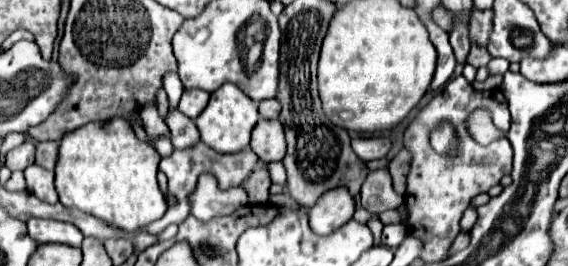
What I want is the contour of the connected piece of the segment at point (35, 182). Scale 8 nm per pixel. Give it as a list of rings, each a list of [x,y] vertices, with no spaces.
[[[30,165],[26,171],[26,187],[32,195],[46,203],[58,203],[58,193],[54,189],[54,173],[38,165]]]

